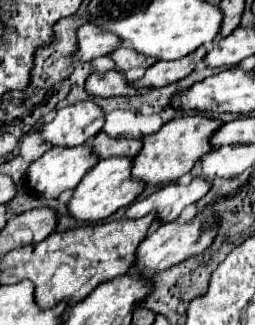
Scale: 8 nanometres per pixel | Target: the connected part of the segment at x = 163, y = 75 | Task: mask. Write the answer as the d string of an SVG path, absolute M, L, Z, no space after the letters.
M197 48L195 52L191 52L189 56L181 58L181 60L159 60L153 66L147 68L145 76L137 82L131 82L135 88L161 88L161 86L169 86L177 80L183 80L185 76L189 76L189 72L193 72L193 68L205 58L207 50L205 48Z

